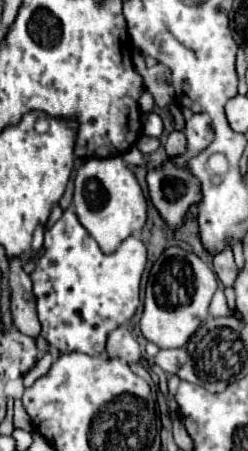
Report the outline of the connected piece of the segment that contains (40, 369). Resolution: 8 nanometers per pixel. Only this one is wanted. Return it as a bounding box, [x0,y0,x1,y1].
[24,352,54,386]

